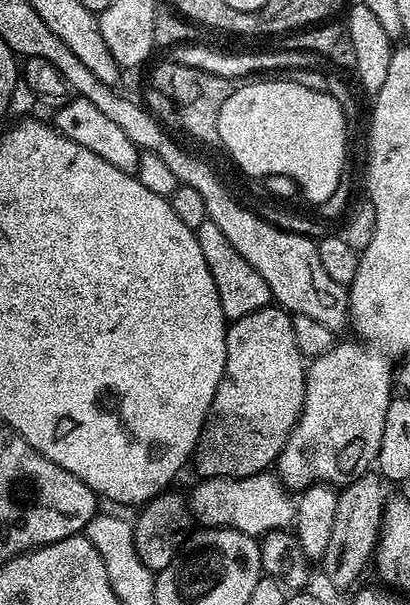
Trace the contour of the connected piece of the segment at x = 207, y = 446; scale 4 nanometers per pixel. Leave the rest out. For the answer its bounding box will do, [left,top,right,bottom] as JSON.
[192,305,307,479]

